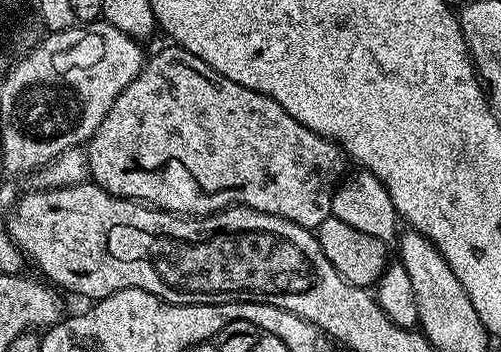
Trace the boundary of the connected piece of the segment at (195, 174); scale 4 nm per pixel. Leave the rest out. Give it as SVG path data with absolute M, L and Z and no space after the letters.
M169 45L163 51L158 51L154 56L147 58L142 64L142 72L138 74L116 97L112 109L108 109L108 117L100 121L100 129L88 141L85 148L86 156L90 162L90 179L97 183L108 193L118 195L121 199L136 199L149 206L157 207L163 211L172 211L180 215L197 217L199 215L213 215L216 211L225 211L227 207L241 205L251 207L257 211L263 211L269 215L278 215L282 219L290 219L296 225L317 229L327 219L332 211L334 190L343 178L342 159L344 152L337 142L325 139L312 129L300 125L292 113L288 113L272 97L264 97L244 85L236 85L236 81L228 81L224 73L216 73L212 65L200 61L192 53L188 53L183 47Z

